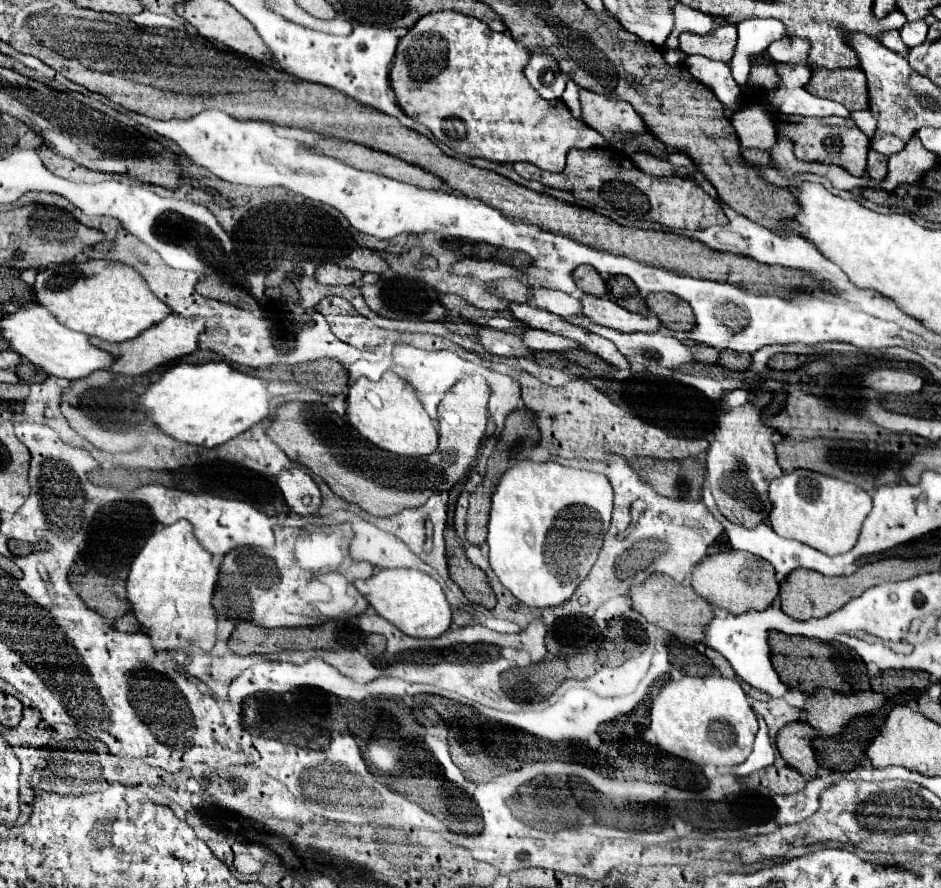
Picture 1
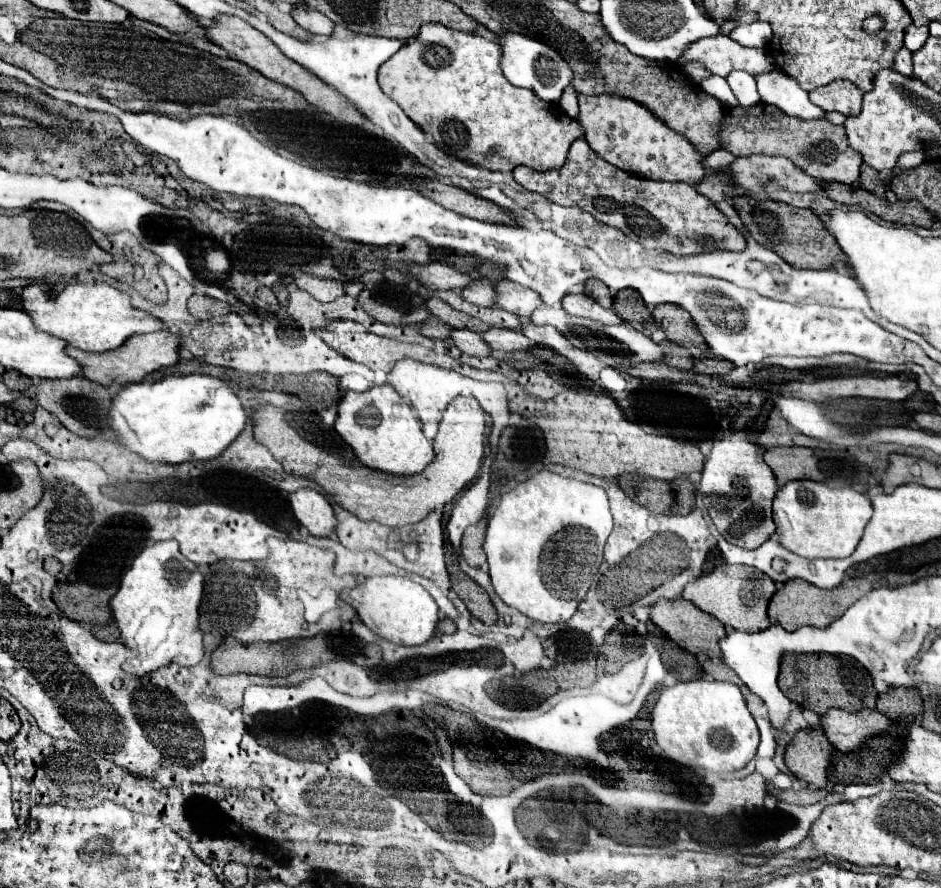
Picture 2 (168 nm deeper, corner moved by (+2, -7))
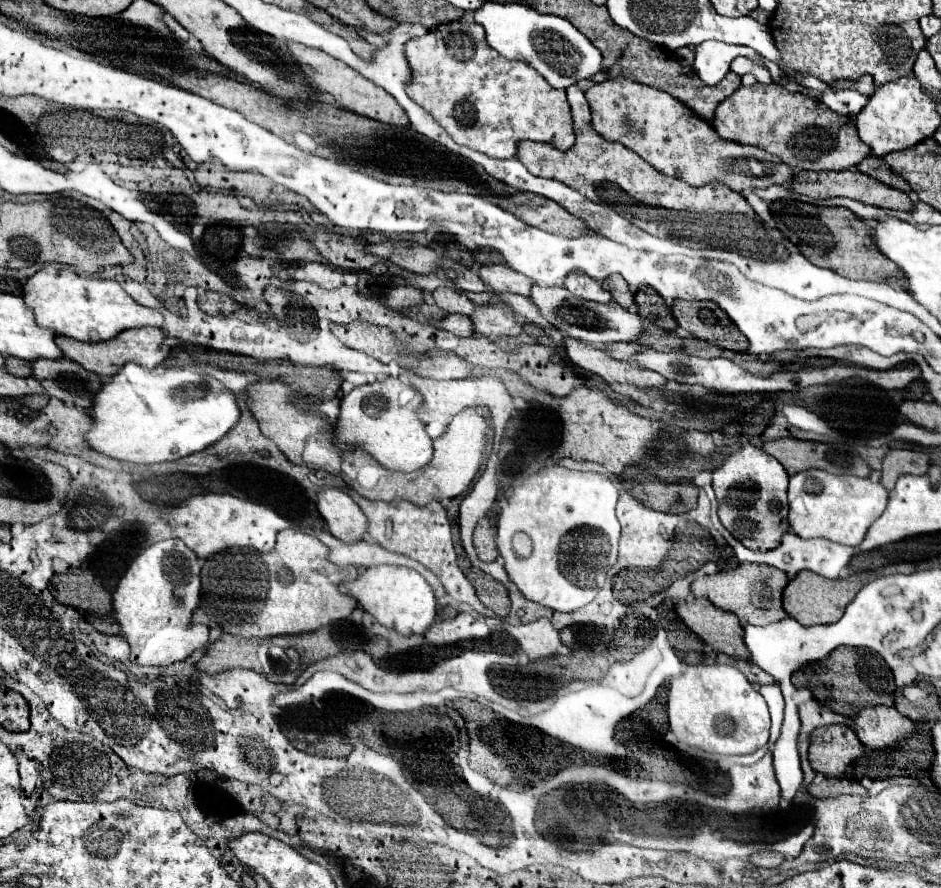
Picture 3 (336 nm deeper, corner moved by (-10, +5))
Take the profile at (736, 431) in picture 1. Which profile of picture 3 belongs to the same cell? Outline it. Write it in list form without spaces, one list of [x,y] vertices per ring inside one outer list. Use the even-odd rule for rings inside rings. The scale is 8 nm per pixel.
[[[745,444],[743,448],[733,452],[725,460],[725,464],[713,472],[713,490],[715,490],[717,502],[719,502],[719,520],[731,532],[731,536],[735,536],[745,548],[767,552],[781,544],[783,534],[789,530],[787,480],[789,480],[789,476],[785,472],[785,468],[773,456],[769,456],[761,448],[755,448],[753,444]]]

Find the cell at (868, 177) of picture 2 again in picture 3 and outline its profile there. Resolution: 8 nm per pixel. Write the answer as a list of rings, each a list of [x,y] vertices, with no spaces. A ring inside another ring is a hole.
[[[867,156],[865,160],[861,160],[861,162],[857,164],[857,170],[863,172],[863,174],[867,174],[867,176],[871,176],[871,178],[875,178],[875,180],[879,180],[879,182],[883,182],[883,184],[887,184],[887,186],[891,186],[891,188],[903,190],[905,194],[911,192],[909,184],[907,184],[901,176],[893,174],[891,168],[887,166],[887,162],[883,162],[883,160],[877,158],[877,156]]]

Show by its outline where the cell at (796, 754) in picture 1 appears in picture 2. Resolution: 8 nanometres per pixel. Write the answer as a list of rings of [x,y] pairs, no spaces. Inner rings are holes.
[[[805,728],[799,730],[789,742],[785,750],[785,764],[799,780],[817,788],[825,788],[831,752],[833,746],[829,744],[829,740],[821,730],[811,728],[811,742],[809,742],[809,728]]]

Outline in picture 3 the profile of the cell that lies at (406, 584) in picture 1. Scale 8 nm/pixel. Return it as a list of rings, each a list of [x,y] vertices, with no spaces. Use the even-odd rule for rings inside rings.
[[[371,566],[353,582],[339,584],[339,592],[357,600],[359,608],[369,612],[381,626],[397,630],[403,636],[423,634],[435,620],[435,594],[421,574],[405,566]]]

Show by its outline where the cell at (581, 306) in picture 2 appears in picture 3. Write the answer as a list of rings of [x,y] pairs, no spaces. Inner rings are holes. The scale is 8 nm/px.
[[[571,272],[567,278],[565,278],[565,284],[563,284],[571,294],[575,296],[583,296],[585,300],[593,300],[593,302],[603,302],[607,304],[611,300],[611,294],[607,290],[603,290],[597,280],[589,278],[587,274],[583,272]]]

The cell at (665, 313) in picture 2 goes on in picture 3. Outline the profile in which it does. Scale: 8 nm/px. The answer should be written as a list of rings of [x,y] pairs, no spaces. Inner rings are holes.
[[[675,300],[671,312],[679,326],[699,340],[733,352],[745,352],[749,348],[747,338],[715,302]]]

